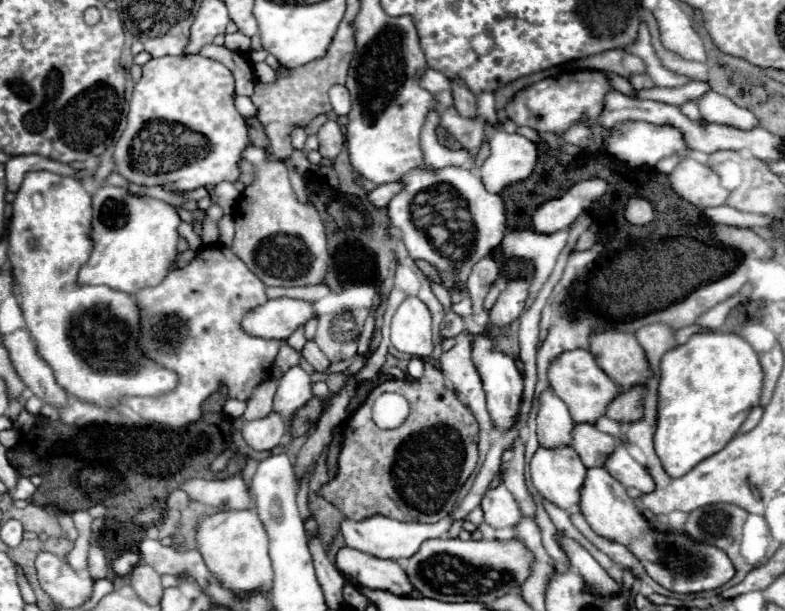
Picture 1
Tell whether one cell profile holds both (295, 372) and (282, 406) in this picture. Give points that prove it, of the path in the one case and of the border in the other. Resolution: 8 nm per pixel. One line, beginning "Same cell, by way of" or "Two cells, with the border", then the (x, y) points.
Same cell, by way of (295, 393)

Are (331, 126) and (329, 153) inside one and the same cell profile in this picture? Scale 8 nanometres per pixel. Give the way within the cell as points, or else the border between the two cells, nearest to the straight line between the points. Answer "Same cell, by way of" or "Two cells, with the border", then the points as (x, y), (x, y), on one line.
Same cell, by way of (330, 140)

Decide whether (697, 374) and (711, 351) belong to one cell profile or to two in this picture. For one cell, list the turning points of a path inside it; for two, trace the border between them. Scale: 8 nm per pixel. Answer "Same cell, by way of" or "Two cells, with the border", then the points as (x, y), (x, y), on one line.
Same cell, by way of (700, 374)

